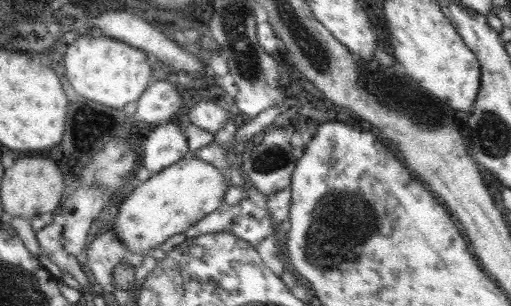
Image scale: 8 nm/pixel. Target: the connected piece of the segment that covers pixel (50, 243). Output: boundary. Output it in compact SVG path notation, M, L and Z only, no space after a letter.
M57 216L53 217L44 228L35 231L41 254L56 264L58 268L61 268L62 271L66 270L72 274L82 289L88 288L89 282L86 273L82 271L76 257L72 256L63 246L62 231L63 223Z

